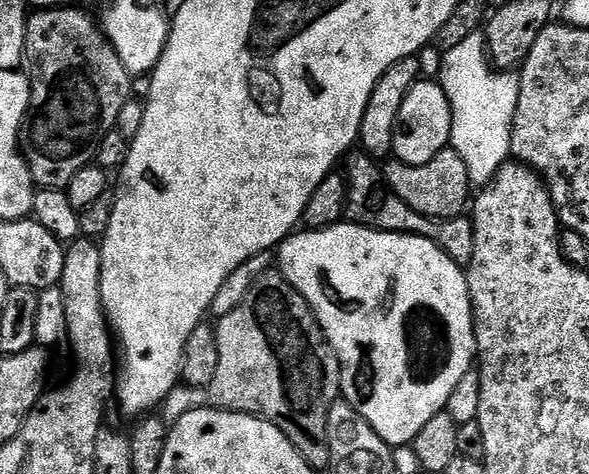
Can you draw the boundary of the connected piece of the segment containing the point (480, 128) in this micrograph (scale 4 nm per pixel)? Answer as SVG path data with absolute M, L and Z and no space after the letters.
M475 31L465 42L460 42L448 52L442 53L443 61L439 64L437 83L445 90L445 98L449 98L449 106L453 114L450 147L461 154L461 162L465 162L465 170L469 170L469 182L473 186L489 183L497 174L499 167L508 163L511 156L511 131L513 118L517 114L517 98L519 97L519 77L514 71L496 70L489 59L487 43L482 31Z

